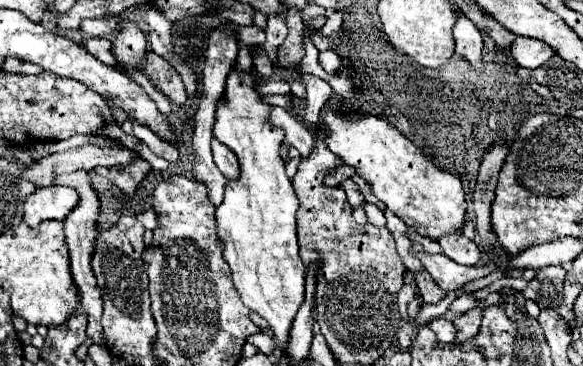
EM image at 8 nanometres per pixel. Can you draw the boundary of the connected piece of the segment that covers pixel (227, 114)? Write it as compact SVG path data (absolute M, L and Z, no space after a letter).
M231 71L225 87L227 103L217 105L213 137L225 143L241 163L241 177L227 183L225 199L217 207L217 227L221 237L225 237L223 255L233 271L233 283L241 301L267 319L275 339L285 349L291 323L305 299L305 265L299 257L295 229L299 199L279 159L285 133L269 123L271 107L255 91L257 81L249 73Z

